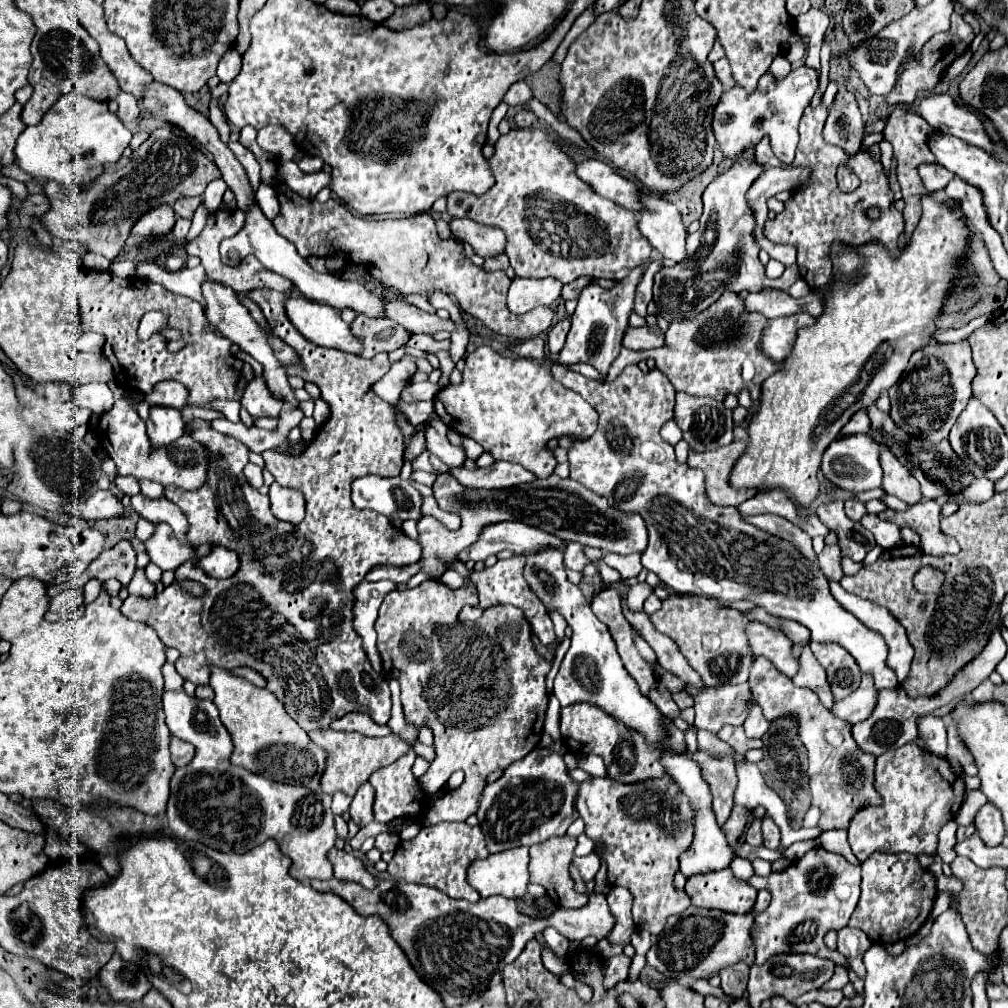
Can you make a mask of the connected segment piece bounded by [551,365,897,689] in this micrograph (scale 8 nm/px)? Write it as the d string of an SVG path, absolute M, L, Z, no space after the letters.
M553 365L551 373L555 381L577 391L599 413L599 427L593 433L593 437L581 441L571 439L571 447L567 451L569 467L571 467L569 477L579 481L589 491L605 497L611 507L625 513L639 513L645 519L649 531L649 545L643 553L645 569L653 571L665 585L669 585L677 593L719 597L721 601L747 599L753 601L757 607L763 607L769 615L793 619L811 631L813 641L839 643L843 649L847 649L855 657L861 671L867 675L871 673L875 689L897 687L895 671L887 665L887 643L883 641L883 637L879 637L879 633L867 629L857 617L847 613L833 599L833 595L829 593L827 577L821 573L819 565L803 559L801 553L787 541L743 521L743 517L735 507L719 507L709 503L705 497L703 473L699 469L693 469L689 465L679 465L675 461L673 447L659 437L661 425L673 417L675 389L659 369L641 373L637 365L629 365L611 383L587 379L561 365Z

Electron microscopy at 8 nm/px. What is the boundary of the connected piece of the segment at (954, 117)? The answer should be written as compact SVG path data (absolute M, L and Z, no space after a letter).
M927 95L919 101L919 115L943 133L955 135L971 145L991 151L991 139L985 135L983 125L975 111L957 105L949 95Z

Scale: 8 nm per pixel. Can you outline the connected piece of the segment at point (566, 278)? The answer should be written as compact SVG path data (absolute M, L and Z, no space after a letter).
M511 129L495 143L495 153L489 159L495 185L483 193L449 193L447 213L459 219L473 219L481 225L495 225L507 235L507 257L519 277L557 277L561 283L571 283L577 277L589 275L597 279L623 281L631 269L645 269L651 263L651 245L637 229L633 211L599 197L587 183L575 175L575 163L561 147L547 139L541 129Z

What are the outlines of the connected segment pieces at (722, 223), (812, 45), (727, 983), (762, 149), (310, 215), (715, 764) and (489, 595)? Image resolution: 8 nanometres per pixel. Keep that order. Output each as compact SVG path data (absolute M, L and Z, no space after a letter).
M737 161L729 171L725 171L707 185L703 193L705 209L699 219L701 227L697 233L687 237L687 261L681 261L673 267L661 267L661 271L655 273L653 301L655 305L663 305L659 307L659 317L667 319L669 323L689 321L711 303L715 303L723 295L723 291L729 289L729 285L731 291L747 289L749 293L757 293L763 287L789 289L799 279L797 265L787 267L779 279L767 279L765 267L757 257L759 247L753 241L755 219L751 209L747 207L745 193L751 183L761 175L761 171L763 169L755 161Z
M809 9L807 13L797 17L799 33L807 35L805 65L813 69L819 69L819 49L821 49L827 27L829 27L829 15L823 13L821 9Z
M737 963L733 967L723 969L719 973L721 989L731 997L741 997L747 989L747 975L749 975L749 967L745 963Z
M763 139L757 147L755 147L755 161L759 161L759 165L763 167L771 167L771 165L779 165L779 161L775 159L775 155L771 153L769 141Z
M249 125L243 127L240 131L239 143L245 145L249 151L253 151L257 163L261 165L261 183L265 185L273 185L279 197L279 213L273 219L273 227L277 229L277 233L281 233L285 239L289 239L295 247L297 253L301 257L331 257L331 255L341 255L347 263L355 263L355 265L363 265L367 267L369 275L373 279L377 279L379 283L383 283L389 289L395 289L403 295L413 295L413 293L421 293L421 295L429 295L435 291L441 291L449 297L455 299L455 303L459 305L461 311L469 313L471 317L477 317L479 321L483 321L489 329L493 329L495 333L507 335L507 337L515 337L519 341L529 339L539 335L541 331L545 331L551 323L553 323L553 311L551 307L543 307L543 309L535 309L523 315L515 315L507 309L505 305L505 295L507 295L507 287L509 287L509 277L505 275L505 271L485 271L483 267L477 267L463 251L463 243L459 239L439 239L437 237L437 229L435 229L435 221L429 213L417 213L415 217L407 217L407 219L389 219L389 221L371 221L371 219L363 219L355 213L351 213L347 207L343 207L341 203L337 203L335 199L329 199L327 203L319 203L317 199L307 199L297 195L285 181L279 179L279 161L275 155L263 151L257 143L255 143L257 131Z
M697 751L693 759L703 767L703 779L709 781L713 793L713 809L719 825L723 825L733 809L733 791L737 787L733 759L715 759Z
M513 555L511 559L503 559L503 561L497 561L493 567L489 569L483 569L481 573L471 573L471 581L477 585L477 591L479 591L479 601L481 601L481 607L491 607L491 605L497 605L497 603L511 603L515 607L519 607L523 613L525 613L525 619L531 623L531 629L533 633L541 639L541 643L547 647L549 643L555 641L555 633L553 633L553 623L551 623L551 617L547 613L547 609L541 605L541 601L531 593L531 589L527 587L523 575L521 575L521 557L519 555Z

